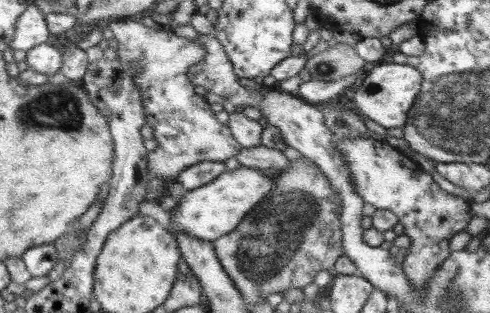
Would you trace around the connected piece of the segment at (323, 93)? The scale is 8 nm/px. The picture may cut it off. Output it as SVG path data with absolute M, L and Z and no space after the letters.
M349 74L345 78L339 78L339 80L331 82L309 79L301 82L297 92L293 94L309 104L325 104L343 94L345 88L354 84L355 80L356 74Z

